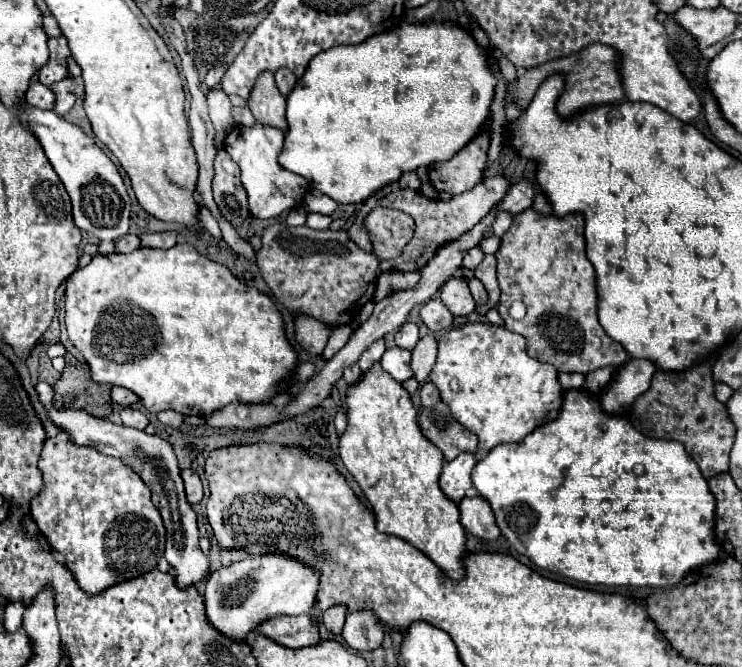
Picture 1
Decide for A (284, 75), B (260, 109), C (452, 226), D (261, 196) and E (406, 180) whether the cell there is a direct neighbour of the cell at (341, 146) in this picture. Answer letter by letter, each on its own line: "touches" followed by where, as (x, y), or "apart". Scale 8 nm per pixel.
A: touches (293, 87)
B: touches (285, 115)
C: touches (375, 191)
D: touches (286, 168)
E: touches (405, 172)

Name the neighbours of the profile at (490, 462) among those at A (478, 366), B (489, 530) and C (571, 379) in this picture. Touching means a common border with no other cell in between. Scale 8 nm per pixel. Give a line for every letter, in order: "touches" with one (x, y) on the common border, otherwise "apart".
A: touches (531, 431)
B: touches (492, 511)
C: touches (572, 388)

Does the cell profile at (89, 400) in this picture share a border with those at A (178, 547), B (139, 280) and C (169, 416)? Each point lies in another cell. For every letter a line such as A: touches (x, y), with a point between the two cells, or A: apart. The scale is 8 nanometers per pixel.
A: touches (73, 408)
B: touches (93, 379)
C: apart

